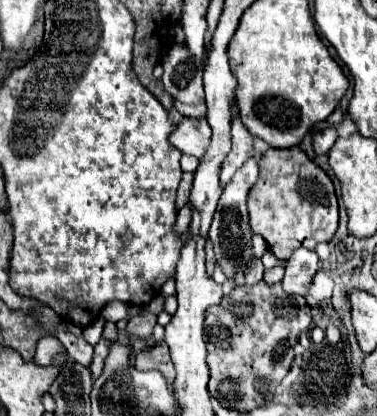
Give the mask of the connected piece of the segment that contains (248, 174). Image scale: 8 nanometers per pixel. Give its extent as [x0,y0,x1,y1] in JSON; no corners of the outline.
[210,158,258,278]

